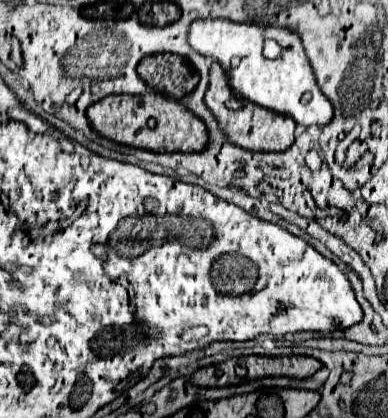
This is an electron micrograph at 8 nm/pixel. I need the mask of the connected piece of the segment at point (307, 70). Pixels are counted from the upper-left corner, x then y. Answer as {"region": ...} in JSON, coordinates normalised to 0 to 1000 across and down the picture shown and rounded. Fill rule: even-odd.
{"region":[[[515,45],[515,50],[500,50],[490,60],[485,98],[510,127],[552,136],[552,141],[562,141],[562,151],[577,156],[577,165],[582,165],[582,175],[593,184],[598,213],[624,237],[639,237],[639,242],[649,242],[649,246],[660,246],[670,256],[701,261],[711,270],[747,275],[768,299],[784,299],[784,304],[851,294],[851,285],[861,275],[856,246],[825,218],[825,208],[814,199],[814,184],[809,184],[809,170],[804,170],[804,156],[799,156],[799,146],[794,146],[794,136],[784,127],[778,98],[758,74],[732,69],[732,65],[706,65],[706,60],[696,65],[696,60],[655,60],[655,55],[603,55],[603,50],[588,50],[588,45]],[[691,89],[706,93],[727,112],[727,127],[711,141],[680,141],[675,136],[675,112],[680,112],[680,98]]]}

